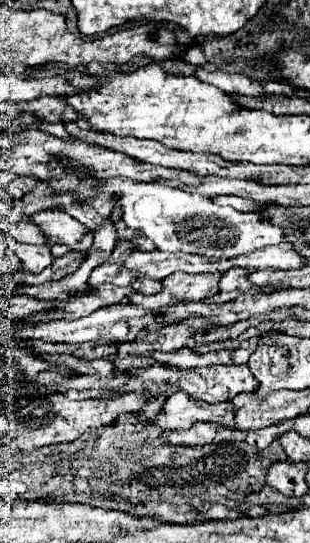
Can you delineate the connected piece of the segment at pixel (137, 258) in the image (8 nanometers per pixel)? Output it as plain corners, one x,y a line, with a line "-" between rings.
131,251
125,259
125,265
133,271
139,271
151,279
163,279
175,271
187,273
225,273
233,265
243,265
243,257
233,259
207,259
197,255
183,255
183,253
161,253
161,251

